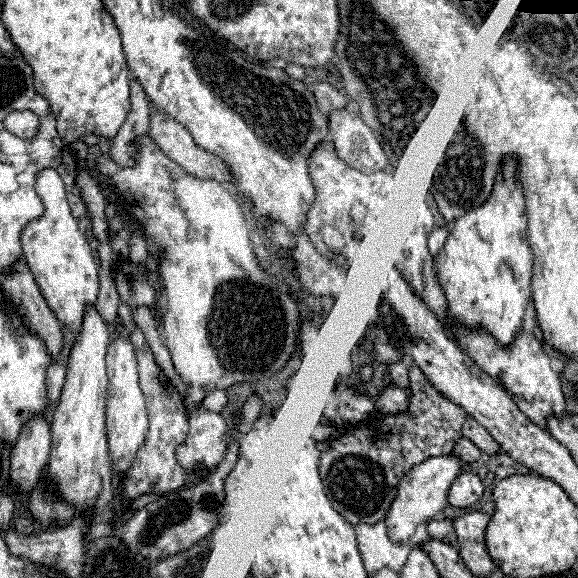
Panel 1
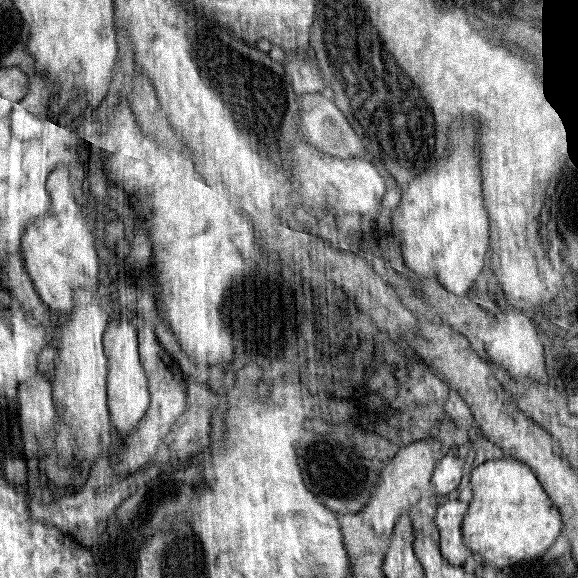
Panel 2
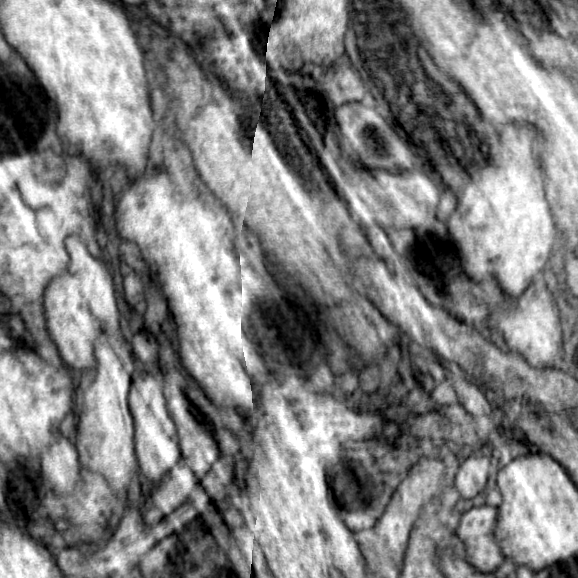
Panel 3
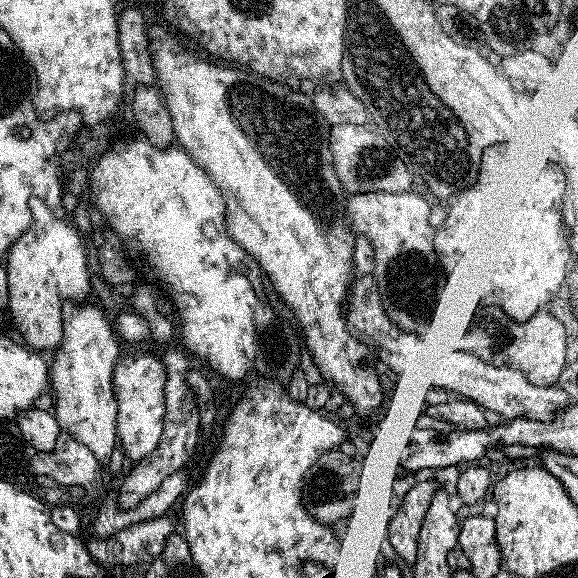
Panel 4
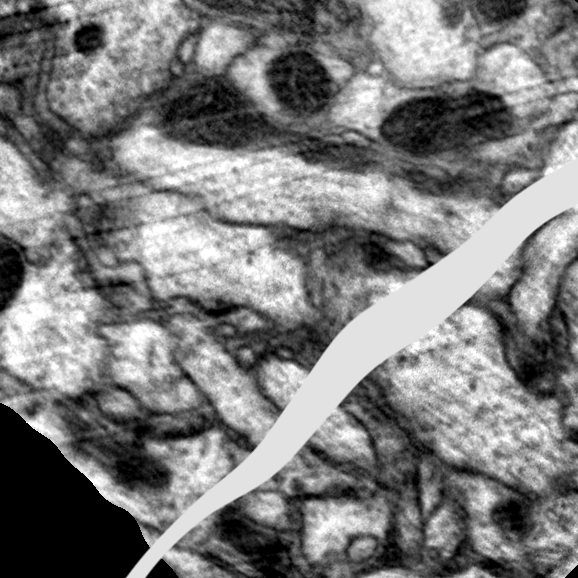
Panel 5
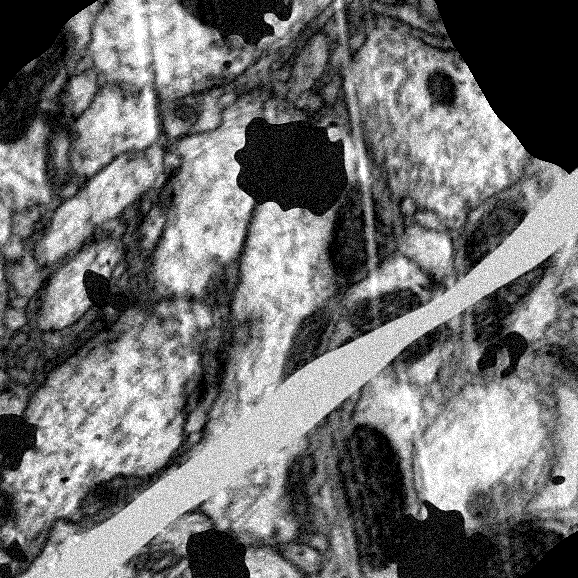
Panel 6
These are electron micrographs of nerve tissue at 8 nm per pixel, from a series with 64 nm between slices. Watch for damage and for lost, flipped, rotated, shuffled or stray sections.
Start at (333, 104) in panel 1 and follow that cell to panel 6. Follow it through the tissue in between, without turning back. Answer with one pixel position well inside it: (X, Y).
(434, 251)

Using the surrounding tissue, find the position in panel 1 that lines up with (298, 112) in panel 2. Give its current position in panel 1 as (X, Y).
(324, 129)

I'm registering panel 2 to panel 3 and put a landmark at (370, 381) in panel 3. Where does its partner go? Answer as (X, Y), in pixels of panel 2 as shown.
(341, 368)

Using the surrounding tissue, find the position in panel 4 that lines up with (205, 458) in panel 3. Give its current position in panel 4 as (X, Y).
(185, 448)

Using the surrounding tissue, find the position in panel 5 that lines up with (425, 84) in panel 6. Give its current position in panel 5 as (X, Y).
(88, 55)

